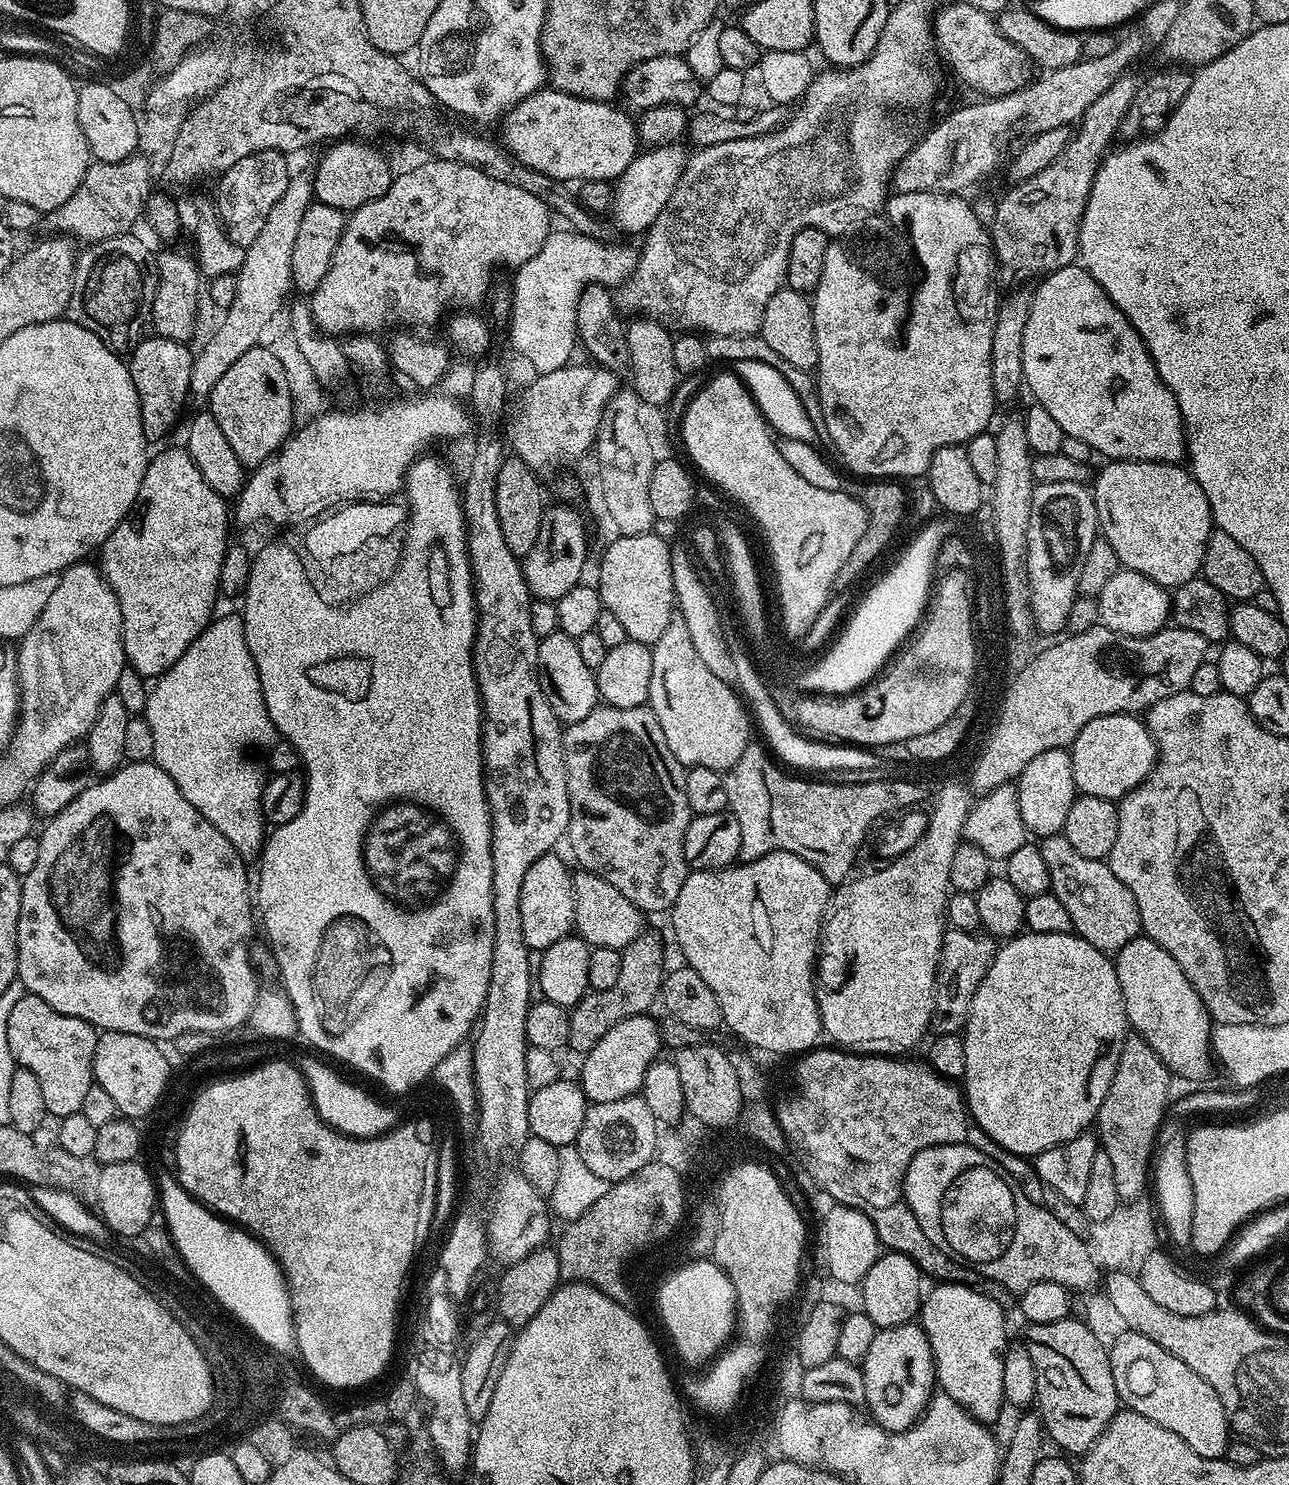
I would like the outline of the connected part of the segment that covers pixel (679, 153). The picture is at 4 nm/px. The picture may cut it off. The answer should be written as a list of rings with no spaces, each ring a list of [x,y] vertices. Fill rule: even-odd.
[[[671,144],[641,151],[630,162],[630,166],[626,166],[624,173],[616,177],[612,190],[610,219],[622,231],[647,233],[658,214],[662,214],[678,186],[681,174],[684,173],[686,152],[682,149],[680,144]]]

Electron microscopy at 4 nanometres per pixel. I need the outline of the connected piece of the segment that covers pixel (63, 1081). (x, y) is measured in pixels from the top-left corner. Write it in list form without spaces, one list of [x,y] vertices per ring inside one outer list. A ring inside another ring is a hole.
[[[26,994],[14,1002],[10,1018],[6,1018],[10,1054],[19,1067],[38,1078],[49,1117],[63,1118],[80,1110],[86,1090],[94,1082],[92,1063],[97,1035],[97,1029],[82,1018],[62,1014],[37,996]]]

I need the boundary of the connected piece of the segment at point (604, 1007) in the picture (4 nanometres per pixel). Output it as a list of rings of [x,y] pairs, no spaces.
[[[651,930],[640,933],[634,942],[630,942],[620,953],[622,958],[622,971],[618,974],[618,982],[610,986],[610,990],[601,992],[589,991],[572,1005],[570,1009],[570,1038],[568,1048],[571,1051],[586,1054],[602,1038],[606,1038],[609,1030],[614,1030],[618,1022],[626,1022],[626,1018],[645,1015],[652,1003],[657,1003],[662,992],[662,985],[666,975],[664,968],[664,944]]]

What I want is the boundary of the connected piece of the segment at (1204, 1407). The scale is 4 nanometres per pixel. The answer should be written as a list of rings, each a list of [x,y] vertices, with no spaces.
[[[1126,1331],[1110,1348],[1110,1363],[1119,1403],[1125,1409],[1158,1422],[1170,1434],[1178,1434],[1194,1454],[1218,1460],[1230,1443],[1228,1419],[1222,1402],[1186,1362],[1178,1362],[1174,1354],[1162,1350],[1158,1342],[1150,1342],[1137,1332]]]

